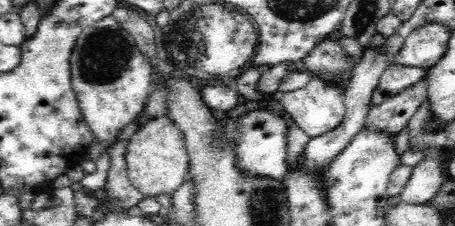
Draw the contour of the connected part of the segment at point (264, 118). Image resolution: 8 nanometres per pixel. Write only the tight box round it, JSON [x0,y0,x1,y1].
[235,108,289,179]

